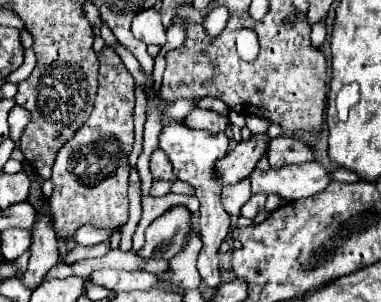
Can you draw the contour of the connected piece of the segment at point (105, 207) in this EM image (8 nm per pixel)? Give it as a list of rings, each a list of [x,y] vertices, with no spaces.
[[[105,48],[99,54],[99,90],[95,108],[89,120],[77,130],[77,134],[59,150],[53,166],[53,194],[49,208],[55,220],[55,232],[59,240],[59,256],[65,258],[67,238],[81,224],[93,224],[97,228],[111,228],[127,222],[127,176],[129,176],[129,152],[133,146],[133,88],[135,80],[123,66],[121,58]]]

